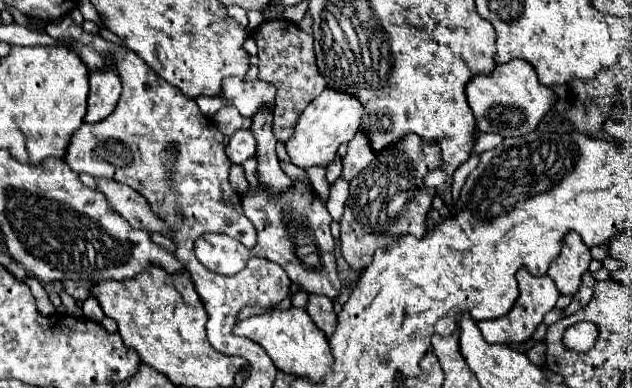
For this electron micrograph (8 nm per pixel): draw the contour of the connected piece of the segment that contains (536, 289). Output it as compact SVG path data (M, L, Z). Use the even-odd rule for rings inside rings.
M521 270L517 274L517 280L519 280L521 296L519 296L517 304L513 306L513 310L507 316L503 316L503 318L477 322L479 330L483 332L485 342L489 342L489 344L515 344L515 342L529 340L531 334L535 332L535 328L543 322L543 316L555 308L555 302L561 296L557 292L557 286L553 284L553 280L549 280L549 276L537 278L537 276L531 276L527 270Z

